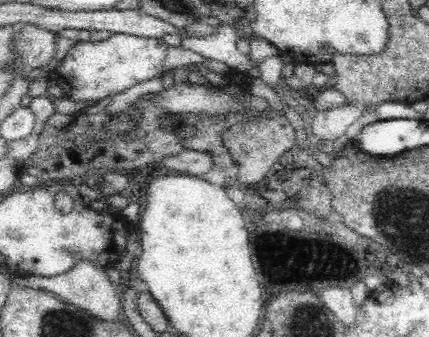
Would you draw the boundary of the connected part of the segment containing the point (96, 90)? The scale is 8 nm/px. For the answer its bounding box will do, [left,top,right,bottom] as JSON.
[57,33,169,101]

